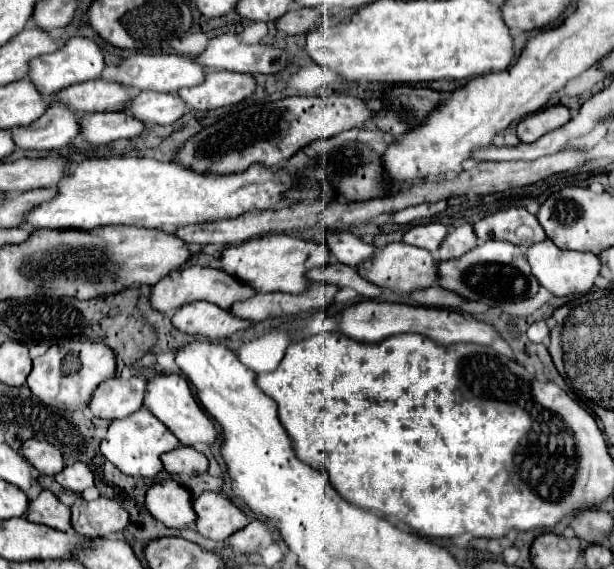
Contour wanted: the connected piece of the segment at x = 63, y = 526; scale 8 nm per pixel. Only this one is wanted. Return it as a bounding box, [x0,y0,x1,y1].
[27,489,71,531]

